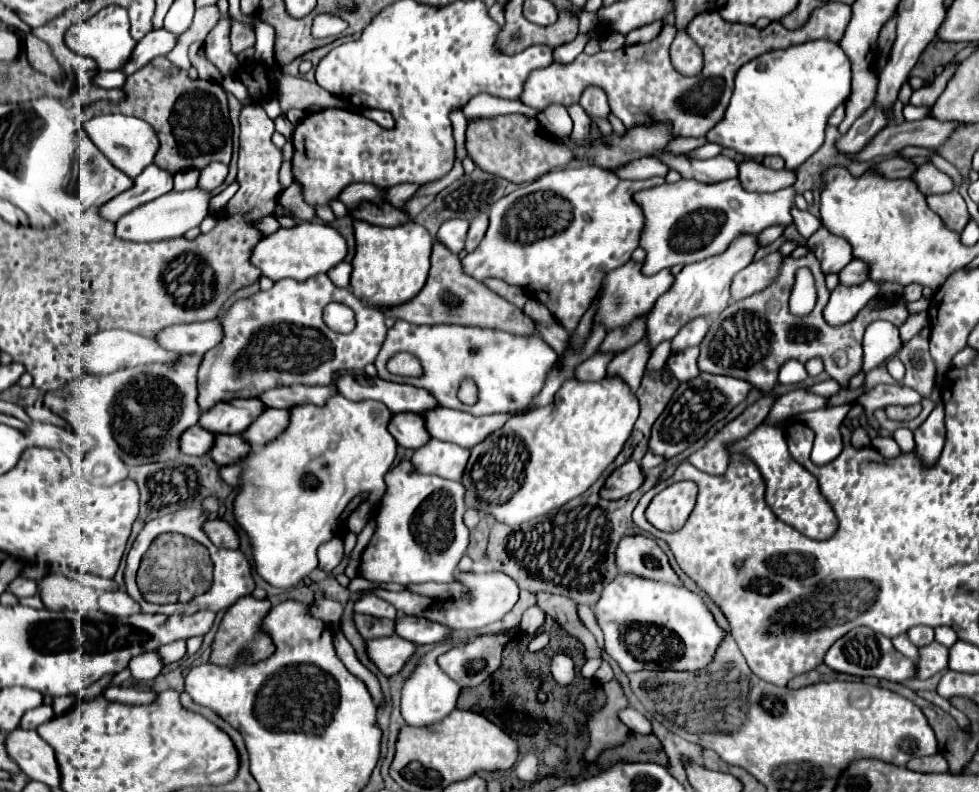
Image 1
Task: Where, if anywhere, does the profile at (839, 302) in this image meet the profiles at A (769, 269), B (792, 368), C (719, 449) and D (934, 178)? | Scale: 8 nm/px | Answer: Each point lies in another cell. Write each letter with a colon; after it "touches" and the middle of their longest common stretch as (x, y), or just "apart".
A: apart
B: apart
C: touches (844, 323)
D: apart

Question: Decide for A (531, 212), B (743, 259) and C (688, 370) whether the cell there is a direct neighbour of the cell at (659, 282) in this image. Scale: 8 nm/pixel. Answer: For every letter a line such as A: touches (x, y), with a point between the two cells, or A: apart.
A: touches (610, 271)
B: touches (660, 295)
C: apart

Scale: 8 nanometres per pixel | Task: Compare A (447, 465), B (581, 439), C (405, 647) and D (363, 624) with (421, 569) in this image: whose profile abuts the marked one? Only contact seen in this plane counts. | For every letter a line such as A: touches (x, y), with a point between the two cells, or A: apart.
A: touches (432, 473)
B: touches (464, 493)
C: apart
D: apart

